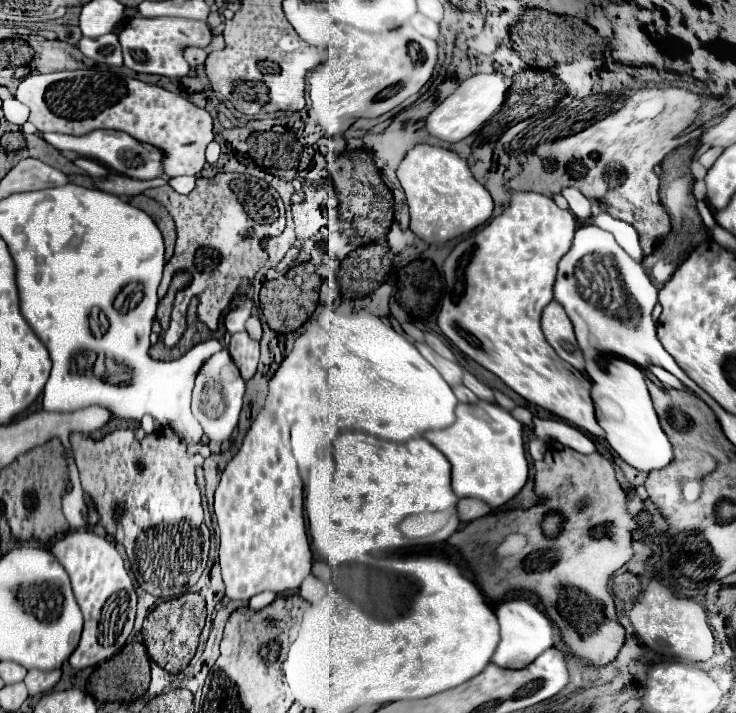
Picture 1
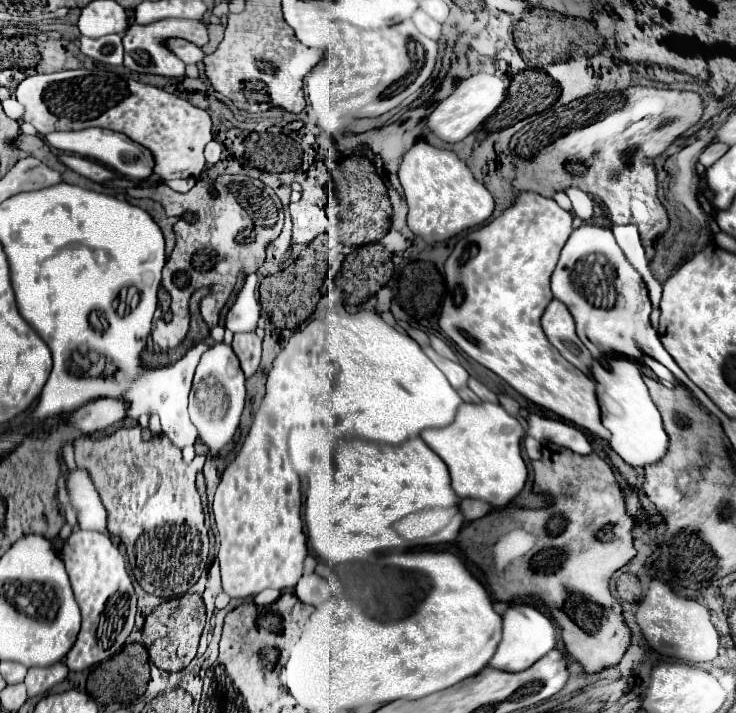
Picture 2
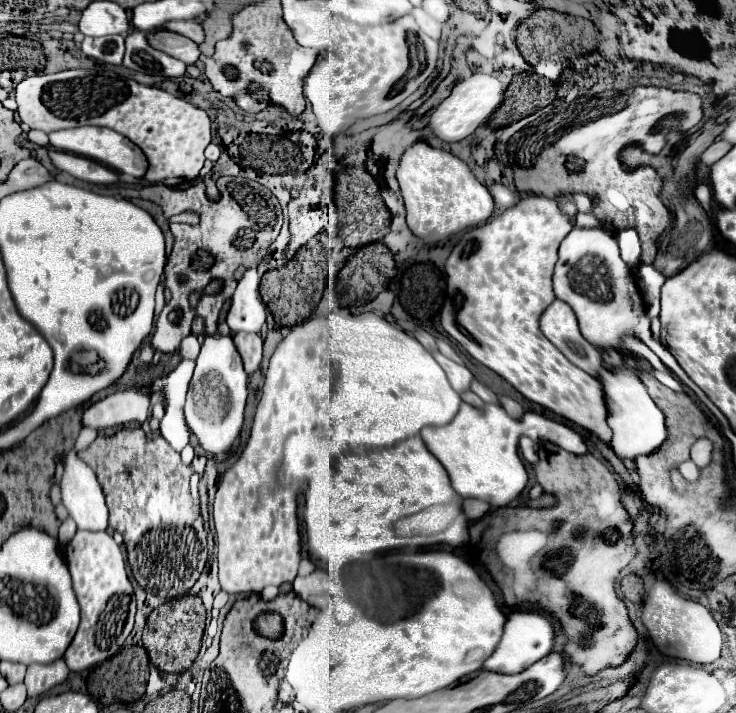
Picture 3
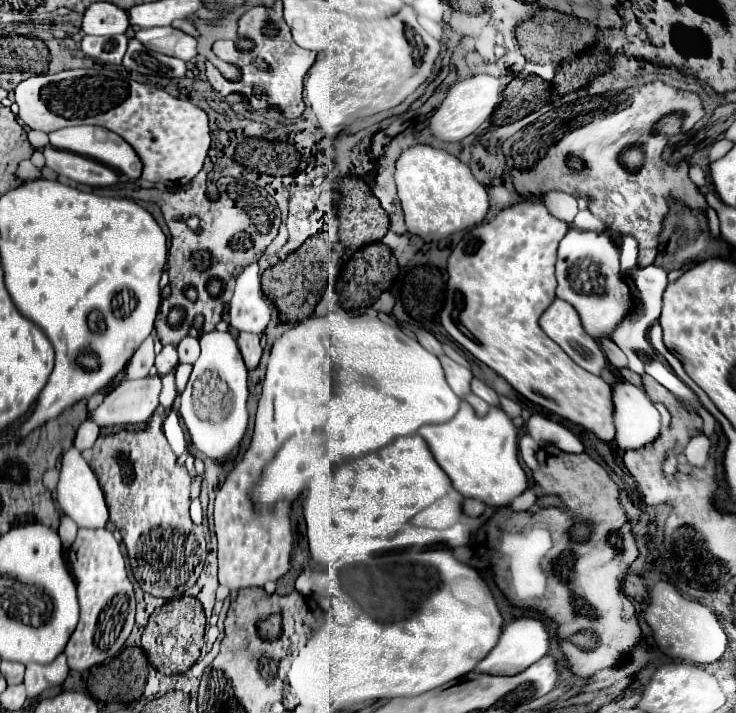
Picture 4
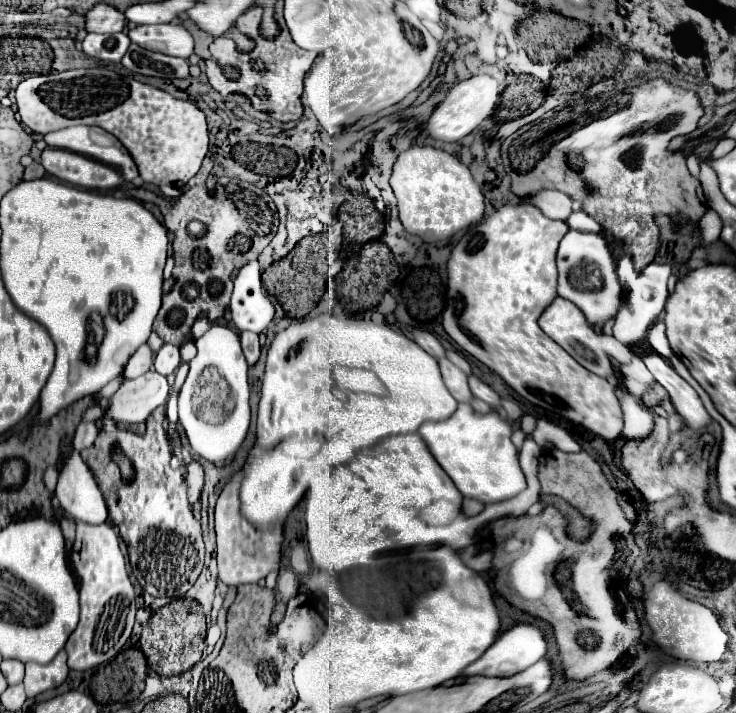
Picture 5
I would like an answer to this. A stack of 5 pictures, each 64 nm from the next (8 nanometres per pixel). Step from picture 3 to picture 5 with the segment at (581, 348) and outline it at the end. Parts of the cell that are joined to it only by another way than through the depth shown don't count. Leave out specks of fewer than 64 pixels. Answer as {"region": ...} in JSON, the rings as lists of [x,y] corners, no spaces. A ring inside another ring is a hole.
{"region":[[[558,296],[558,298],[544,310],[544,314],[540,316],[538,324],[540,324],[540,328],[542,328],[556,344],[560,344],[560,346],[562,346],[580,366],[584,366],[586,370],[590,370],[590,372],[594,372],[594,374],[598,374],[598,376],[602,376],[602,378],[614,374],[612,364],[610,364],[610,358],[606,356],[606,352],[604,352],[602,346],[600,346],[600,336],[598,336],[598,334],[594,332],[594,328],[586,322],[586,318],[584,318],[584,314],[580,312],[580,308],[574,306],[570,300],[564,300],[564,298]]]}

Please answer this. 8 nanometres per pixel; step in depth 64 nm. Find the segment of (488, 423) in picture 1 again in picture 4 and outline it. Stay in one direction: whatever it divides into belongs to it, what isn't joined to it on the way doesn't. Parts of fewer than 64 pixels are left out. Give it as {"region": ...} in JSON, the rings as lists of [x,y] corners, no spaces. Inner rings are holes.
{"region":[[[462,402],[458,414],[444,424],[428,424],[418,430],[418,434],[426,440],[430,452],[434,454],[436,462],[442,466],[442,470],[450,476],[454,488],[464,498],[476,498],[488,506],[506,506],[516,496],[520,496],[528,488],[526,472],[522,470],[518,462],[518,428],[512,424],[508,414],[502,408],[490,408],[486,416],[478,416],[474,408],[468,402]]]}

